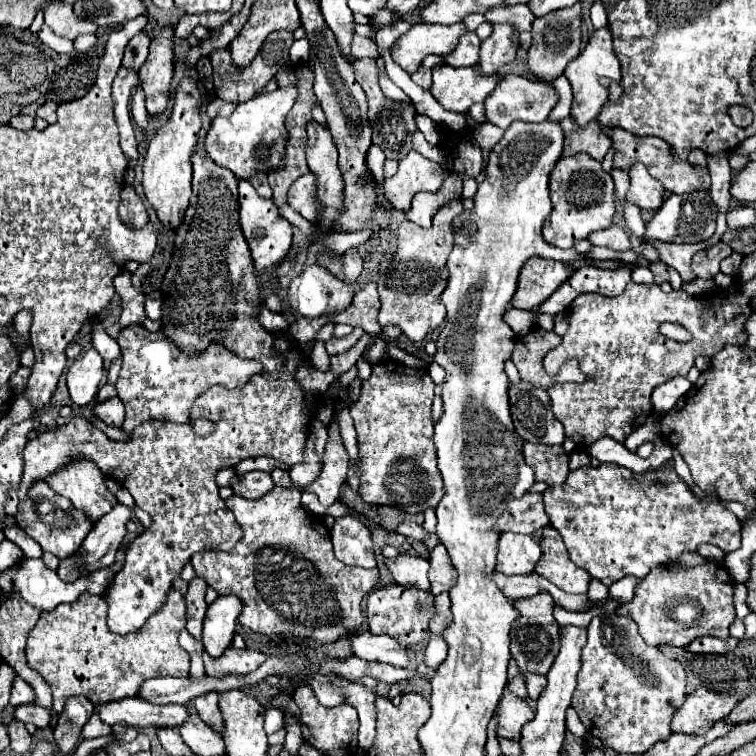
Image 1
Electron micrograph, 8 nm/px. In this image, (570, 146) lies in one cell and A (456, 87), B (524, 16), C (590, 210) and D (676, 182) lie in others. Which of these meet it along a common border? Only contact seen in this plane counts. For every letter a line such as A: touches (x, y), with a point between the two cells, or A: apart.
A: apart
B: apart
C: touches (584, 153)
D: touches (607, 136)

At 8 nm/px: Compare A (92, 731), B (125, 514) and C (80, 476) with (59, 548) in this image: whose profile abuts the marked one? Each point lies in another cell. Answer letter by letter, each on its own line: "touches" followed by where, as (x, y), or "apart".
A: apart
B: touches (85, 537)
C: touches (69, 502)

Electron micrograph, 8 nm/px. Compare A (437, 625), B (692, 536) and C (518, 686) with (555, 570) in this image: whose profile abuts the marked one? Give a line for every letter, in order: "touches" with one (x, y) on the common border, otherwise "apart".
A: apart
B: touches (568, 552)
C: apart

